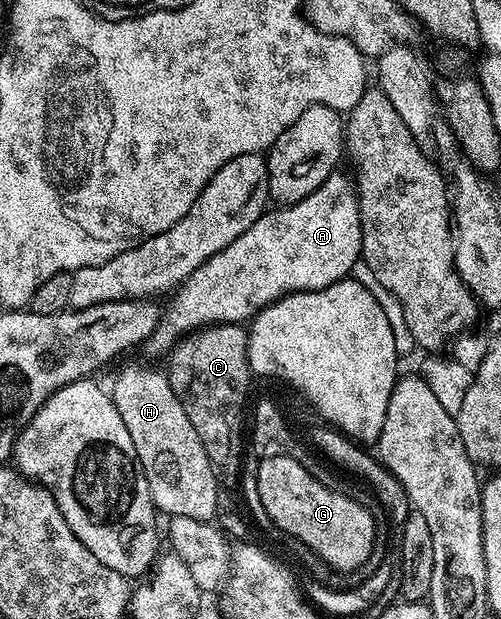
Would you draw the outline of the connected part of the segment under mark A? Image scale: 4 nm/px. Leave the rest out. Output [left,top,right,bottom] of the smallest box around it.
[146,171,362,354]

